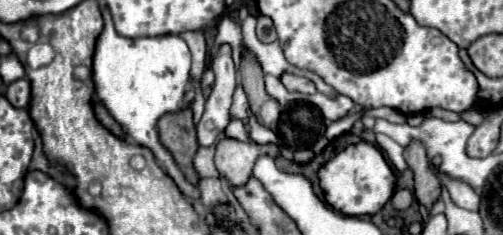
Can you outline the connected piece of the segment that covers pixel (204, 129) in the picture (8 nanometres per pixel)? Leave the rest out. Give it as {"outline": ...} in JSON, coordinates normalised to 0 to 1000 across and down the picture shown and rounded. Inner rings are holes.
{"outline":[[[441,204],[433,247],[425,255],[425,315],[429,349],[421,357],[417,409],[410,417],[406,485],[390,536],[394,613],[406,630],[425,621],[433,579],[445,562],[445,545],[457,519],[461,400],[469,374],[469,289],[449,204]]]}

